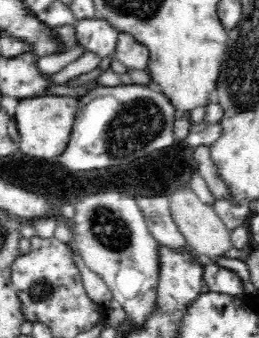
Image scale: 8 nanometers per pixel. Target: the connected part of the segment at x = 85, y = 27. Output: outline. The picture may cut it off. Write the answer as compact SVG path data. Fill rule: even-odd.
M82 19L75 26L78 43L86 48L85 51L91 51L100 58L113 56L120 32L106 19Z

